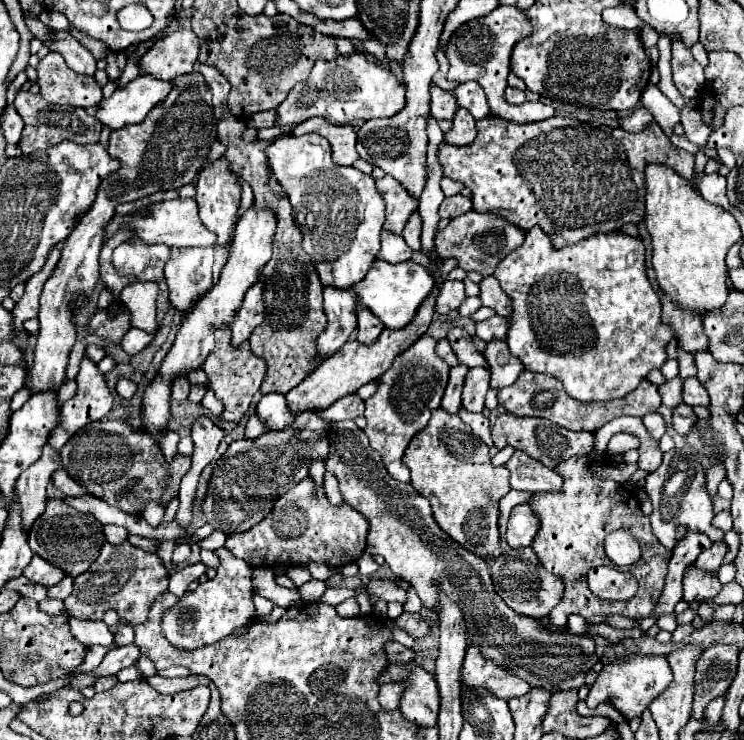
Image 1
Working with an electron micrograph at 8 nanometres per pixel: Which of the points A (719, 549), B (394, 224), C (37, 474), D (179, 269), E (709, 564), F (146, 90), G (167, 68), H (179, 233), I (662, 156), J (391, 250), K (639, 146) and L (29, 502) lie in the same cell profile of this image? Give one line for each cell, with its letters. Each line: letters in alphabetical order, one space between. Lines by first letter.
A E
B
C L
D
F
G
H
I K
J

